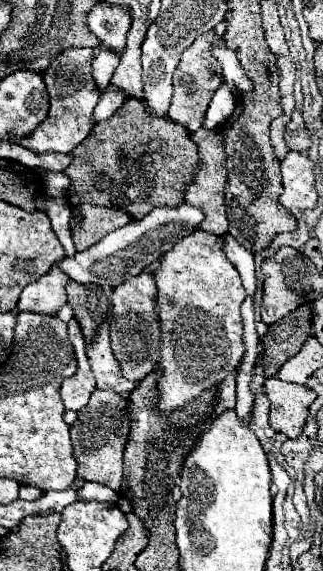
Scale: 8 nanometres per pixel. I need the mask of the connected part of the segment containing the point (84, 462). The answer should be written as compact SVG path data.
M93 391L89 403L77 411L77 421L71 425L71 445L77 461L77 477L119 491L123 477L123 447L127 435L129 435L127 399L113 391Z

